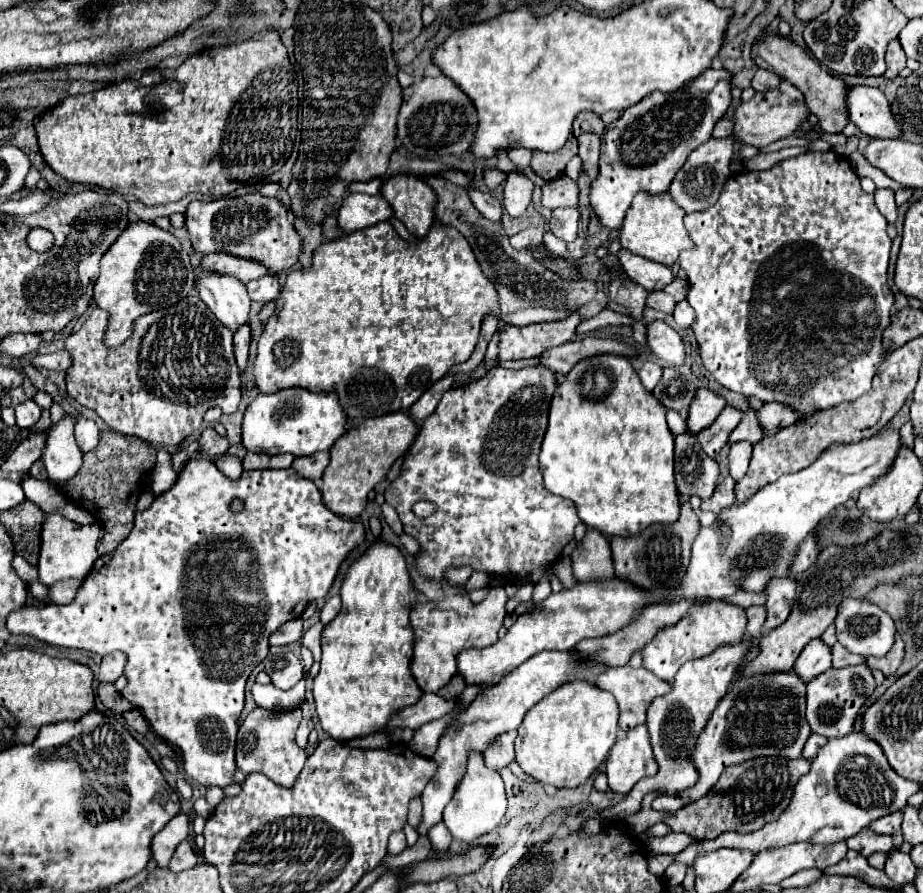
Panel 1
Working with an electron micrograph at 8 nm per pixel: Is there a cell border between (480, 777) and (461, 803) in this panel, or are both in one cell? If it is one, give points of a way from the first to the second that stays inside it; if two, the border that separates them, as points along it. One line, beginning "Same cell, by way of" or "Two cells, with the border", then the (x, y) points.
Same cell, by way of (476, 793)

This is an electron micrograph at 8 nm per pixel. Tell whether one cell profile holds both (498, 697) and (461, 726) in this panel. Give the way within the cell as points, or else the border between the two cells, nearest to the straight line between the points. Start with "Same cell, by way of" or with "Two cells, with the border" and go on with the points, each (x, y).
Same cell, by way of (480, 713)

